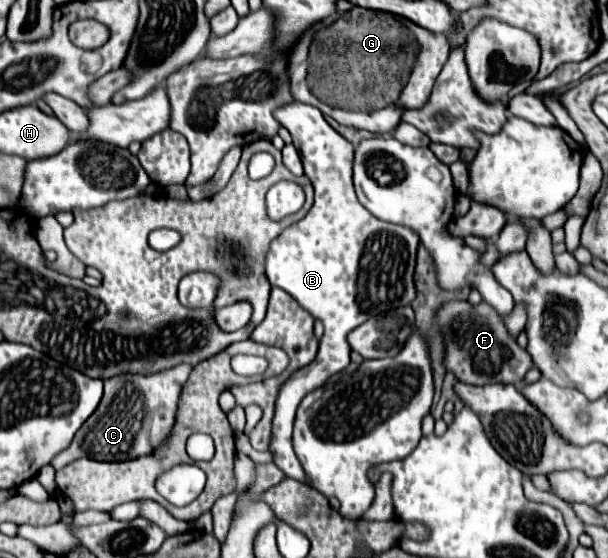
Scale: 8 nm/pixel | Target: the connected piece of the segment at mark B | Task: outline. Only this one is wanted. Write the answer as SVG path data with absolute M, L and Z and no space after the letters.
M298 102L298 104L288 104L286 108L278 110L276 116L278 116L278 122L290 130L294 138L294 146L302 158L302 164L306 166L306 176L310 178L314 186L314 206L300 222L288 226L278 238L272 240L266 252L266 258L264 258L264 270L272 286L278 286L284 292L288 292L306 312L312 314L312 318L322 320L324 336L320 340L320 350L318 350L316 360L308 364L306 368L300 368L298 372L294 372L294 376L290 376L290 380L282 386L278 394L278 404L276 404L276 414L274 414L274 444L270 446L270 452L274 454L274 464L282 468L286 476L302 484L308 484L310 480L292 450L292 424L294 424L296 408L308 392L312 392L314 388L320 388L330 376L348 368L350 364L348 334L354 328L358 328L366 320L386 310L412 304L412 300L416 298L414 262L416 262L416 248L418 248L420 238L406 226L382 222L380 218L372 216L366 208L362 208L362 204L358 204L358 198L352 186L352 172L350 172L350 164L354 158L354 146L326 122L326 118L322 116L318 108Z

